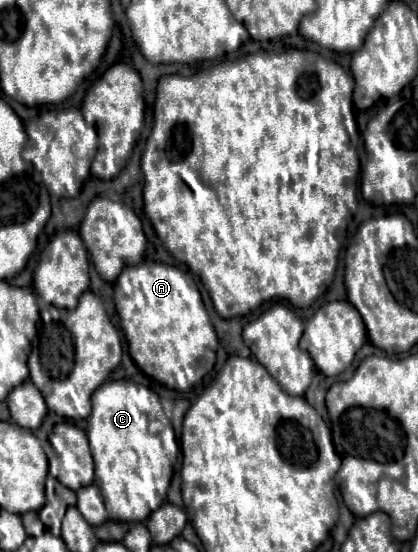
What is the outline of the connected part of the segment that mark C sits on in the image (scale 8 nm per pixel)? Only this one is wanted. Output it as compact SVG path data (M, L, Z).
M132 380L107 381L92 394L92 410L86 434L96 464L94 484L104 496L105 507L112 520L144 522L165 501L173 476L173 467L180 454L180 446L170 420L166 418L160 398L148 386Z

